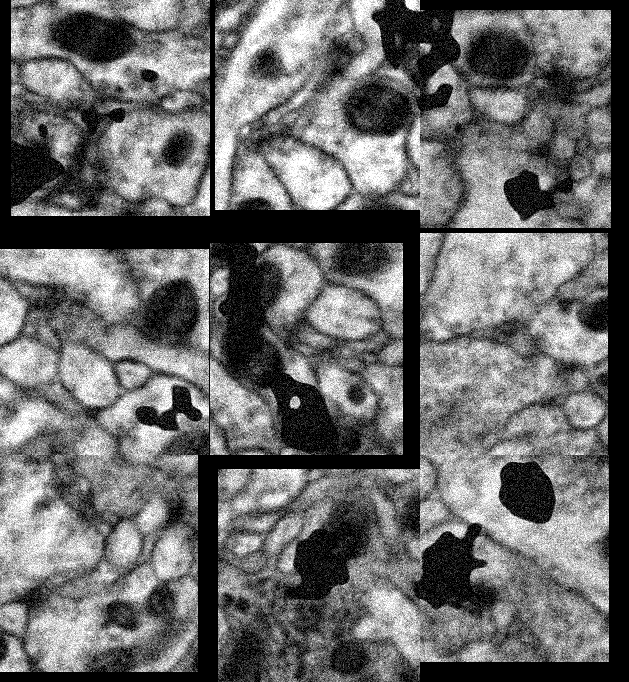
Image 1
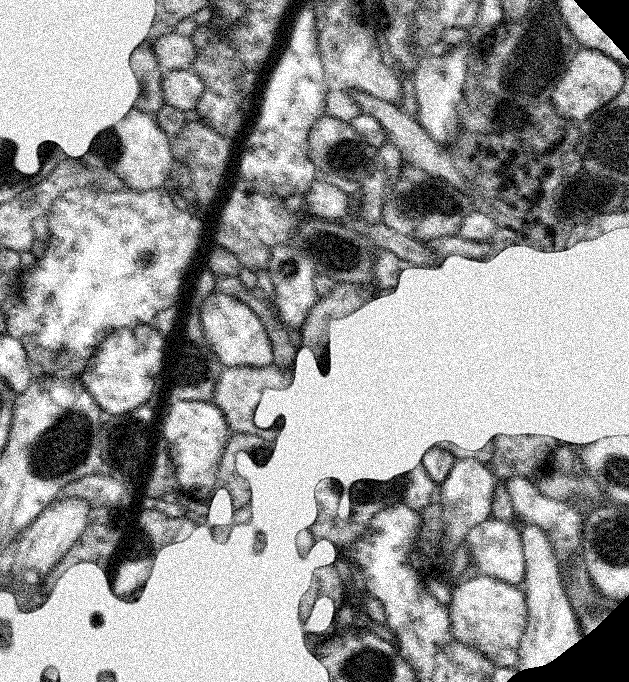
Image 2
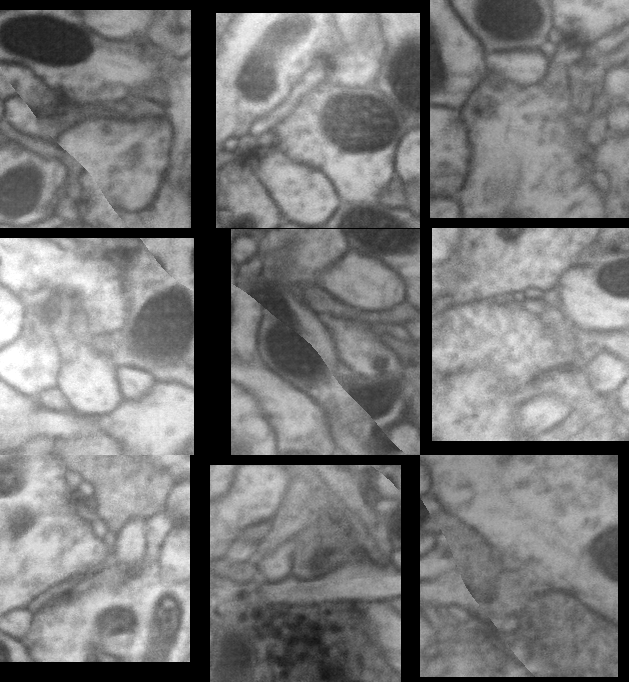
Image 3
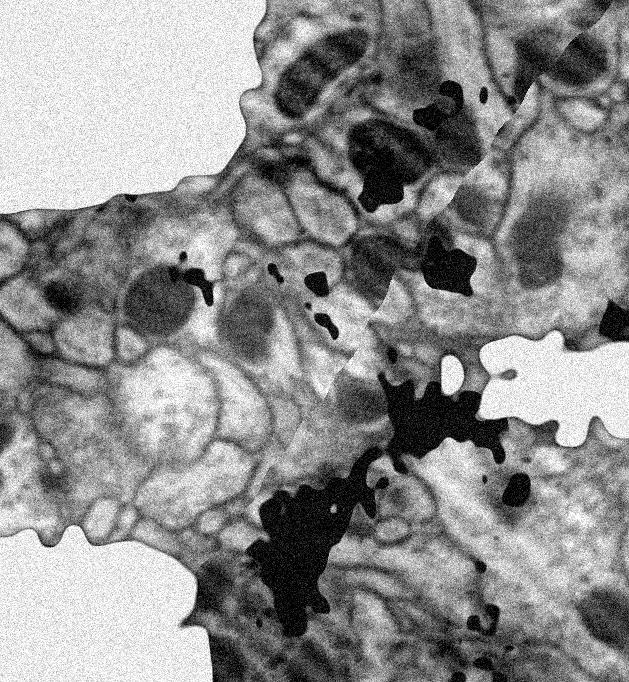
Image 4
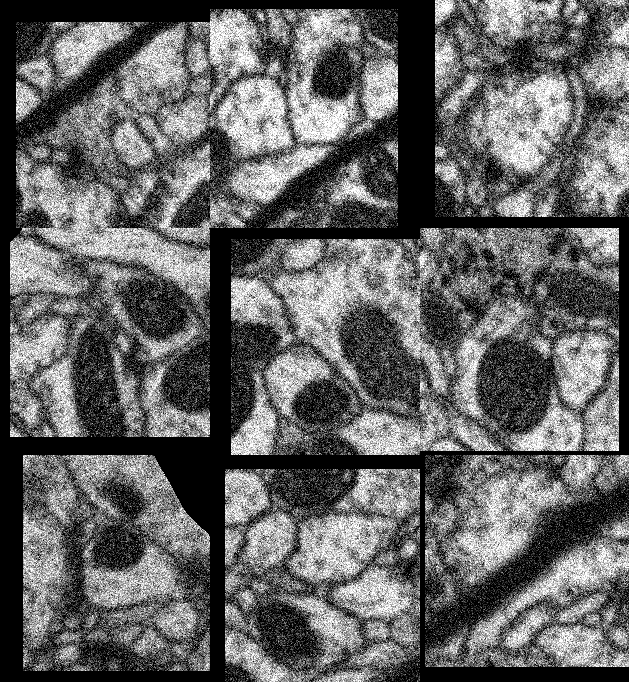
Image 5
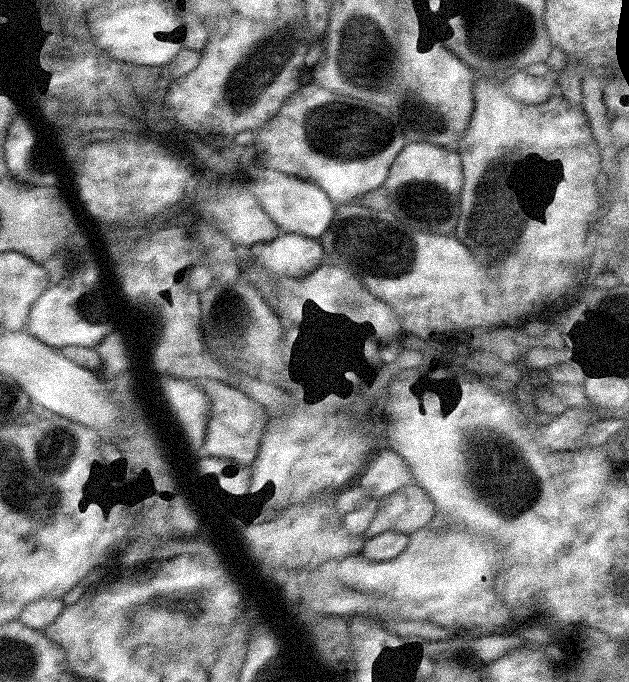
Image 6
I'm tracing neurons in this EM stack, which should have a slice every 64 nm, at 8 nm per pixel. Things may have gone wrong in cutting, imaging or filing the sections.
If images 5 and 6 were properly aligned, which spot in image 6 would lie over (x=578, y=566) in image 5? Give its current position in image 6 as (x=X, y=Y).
(x=448, y=595)

